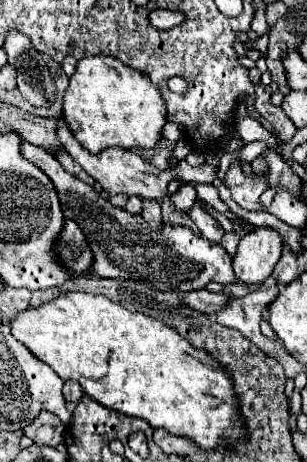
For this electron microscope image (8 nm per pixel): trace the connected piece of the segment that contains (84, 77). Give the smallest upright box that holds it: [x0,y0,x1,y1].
[64,55,166,153]

